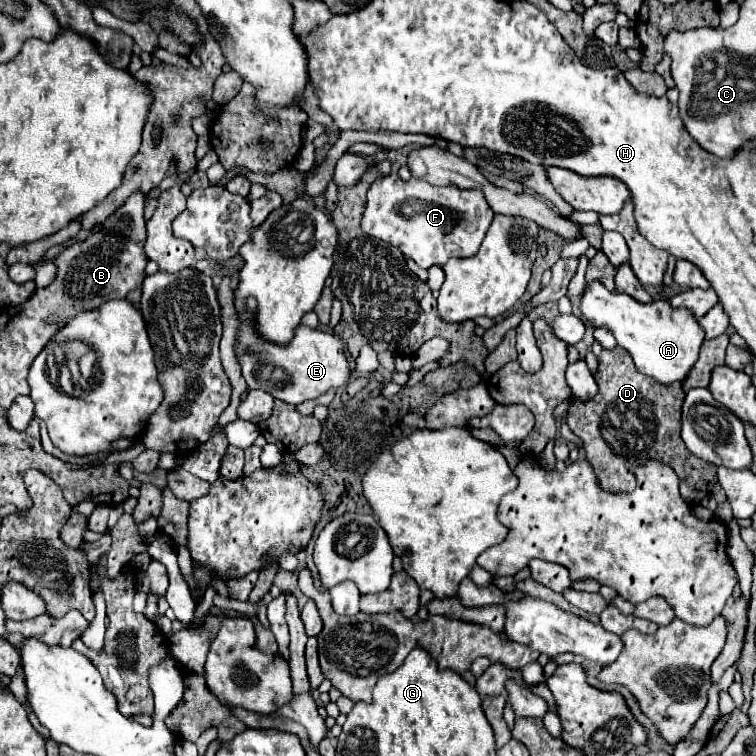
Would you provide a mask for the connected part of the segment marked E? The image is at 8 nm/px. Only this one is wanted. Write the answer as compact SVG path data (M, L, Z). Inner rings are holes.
M238 314L238 320L240 320L240 328L236 334L234 350L238 354L238 362L242 366L242 374L250 390L254 388L268 390L274 398L280 398L290 404L302 404L306 400L326 394L330 388L338 390L350 384L352 368L344 354L344 344L336 334L312 330L300 324L294 332L292 342L280 348L280 346L260 340L248 316ZM242 346L246 346L244 352L242 352Z

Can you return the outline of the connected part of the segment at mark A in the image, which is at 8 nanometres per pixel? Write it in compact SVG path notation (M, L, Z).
M592 280L582 294L580 312L594 324L594 328L608 326L618 346L632 356L636 368L660 384L682 382L698 362L704 330L698 326L696 318L688 314L688 310L676 310L668 304L668 300L642 304L624 292L610 292L600 280Z

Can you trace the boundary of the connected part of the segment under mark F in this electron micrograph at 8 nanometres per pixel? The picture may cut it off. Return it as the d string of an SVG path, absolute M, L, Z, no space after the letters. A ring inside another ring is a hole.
M388 174L384 178L378 178L368 190L368 204L362 216L362 230L378 240L384 240L400 248L402 254L406 258L412 258L420 268L430 268L434 264L444 266L450 258L468 258L476 254L488 226L492 224L492 218L494 218L494 212L480 190L460 190L454 186L436 188L424 180L410 178L408 182L404 182L398 174ZM472 222L478 222L478 228L474 232L468 232L466 228Z

